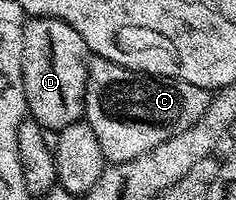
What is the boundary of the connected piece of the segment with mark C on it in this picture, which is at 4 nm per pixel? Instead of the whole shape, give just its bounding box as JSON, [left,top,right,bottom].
[84,56,211,162]

